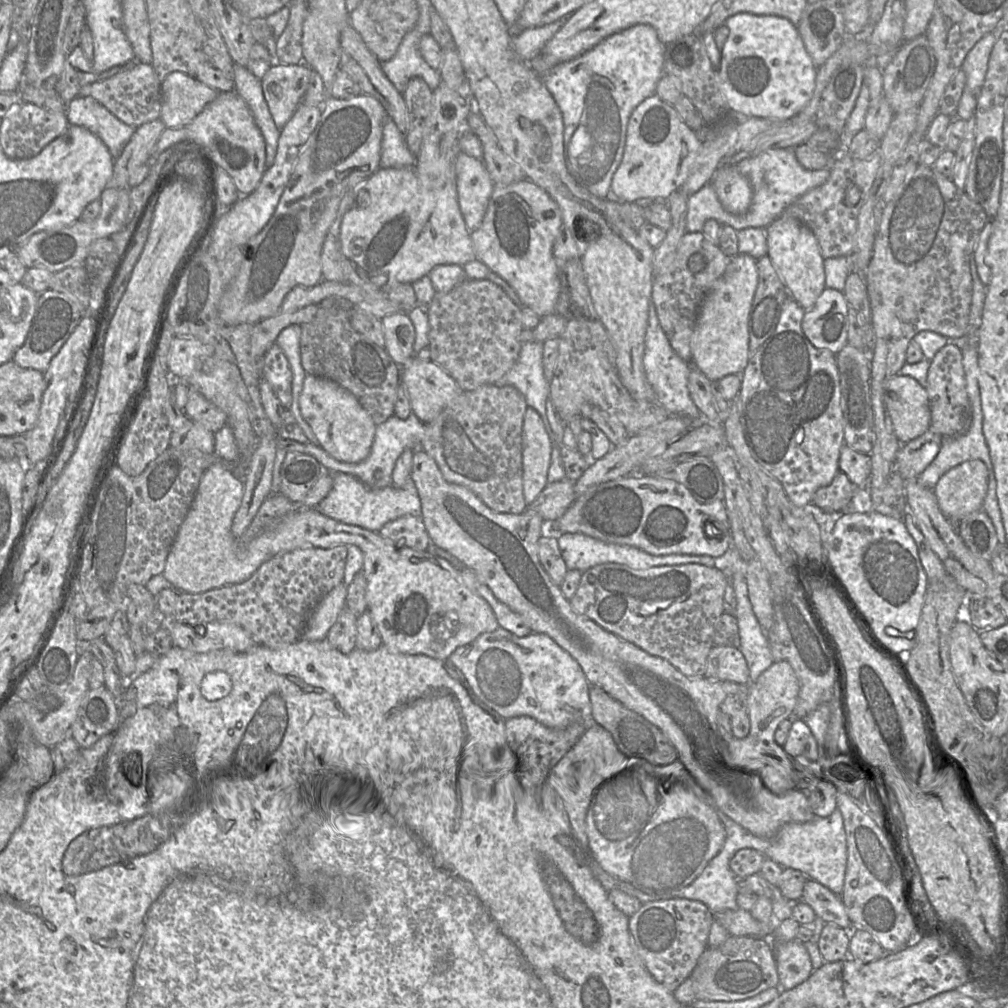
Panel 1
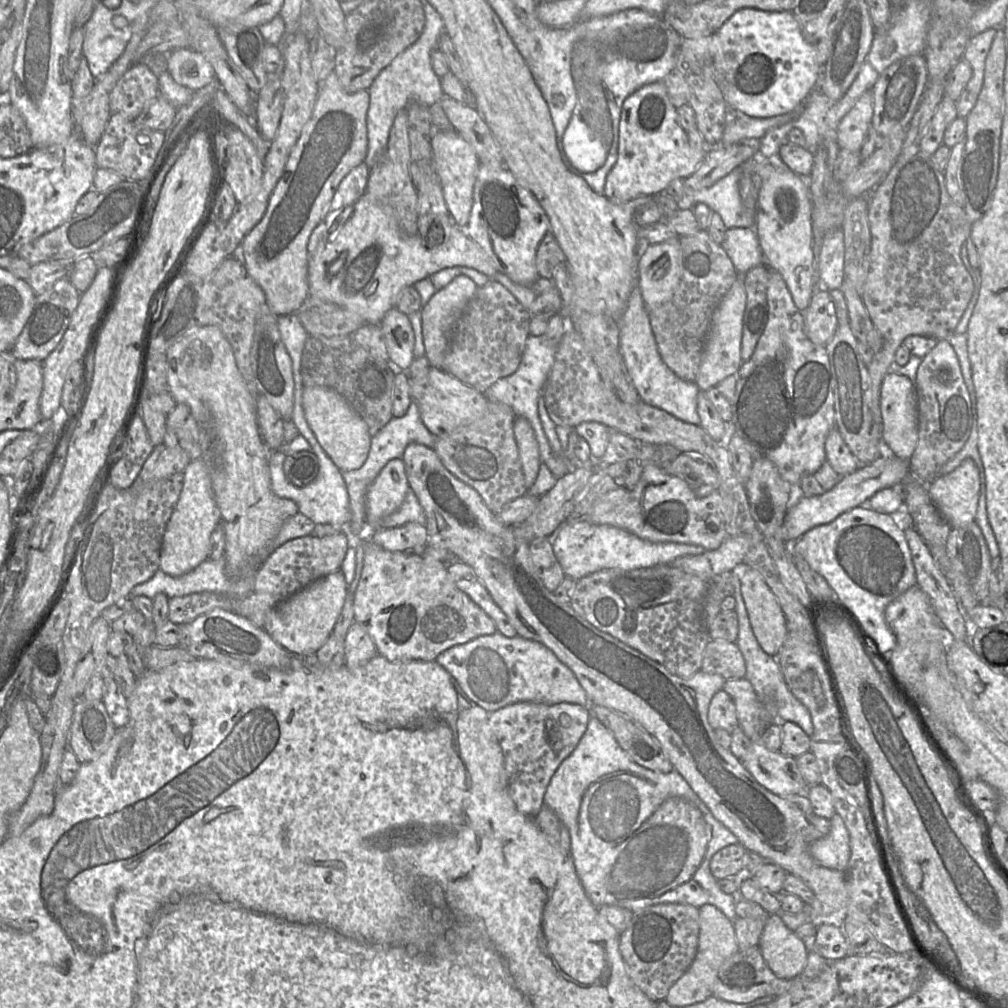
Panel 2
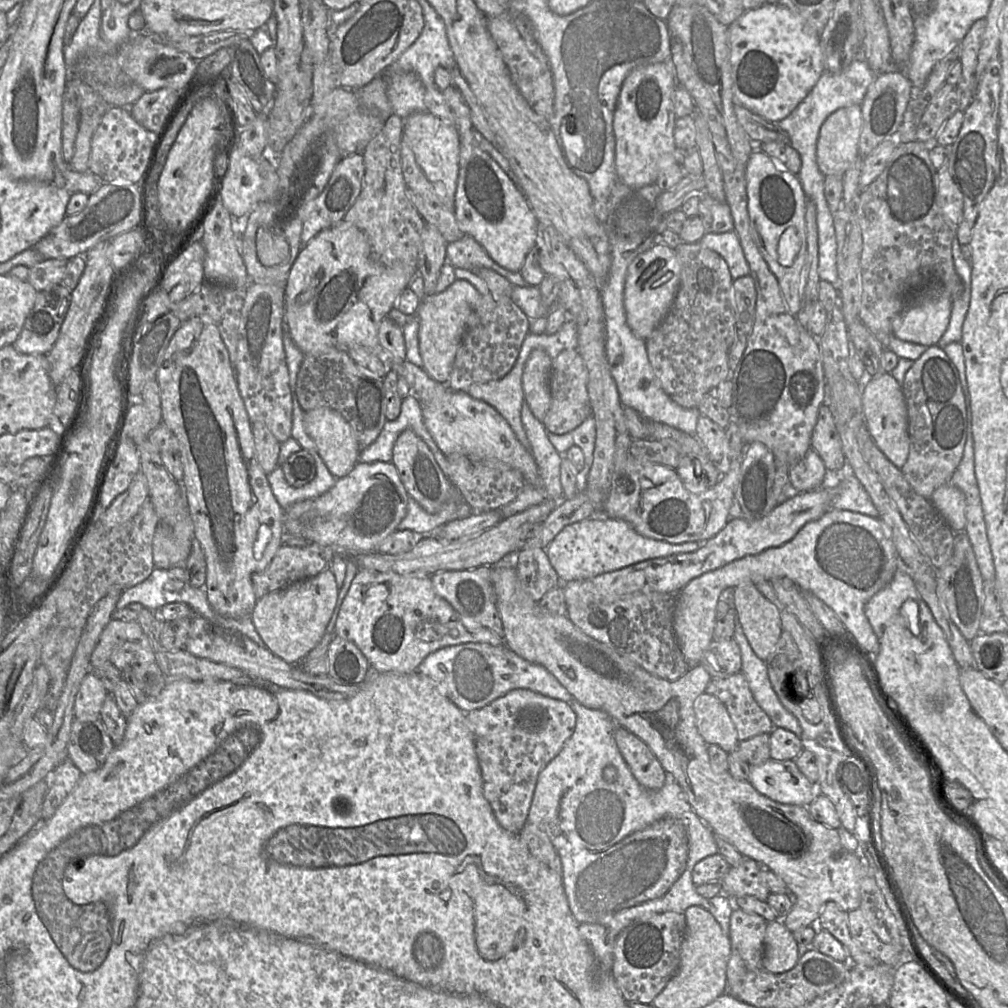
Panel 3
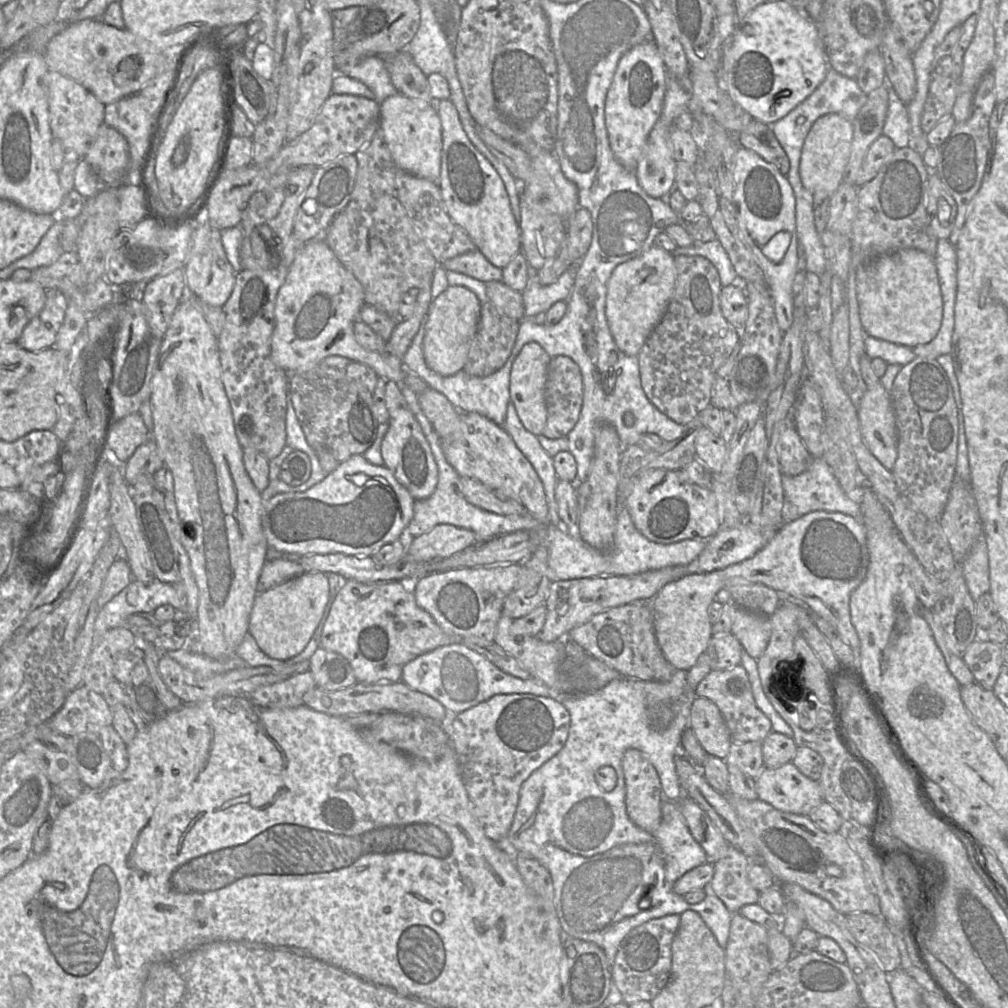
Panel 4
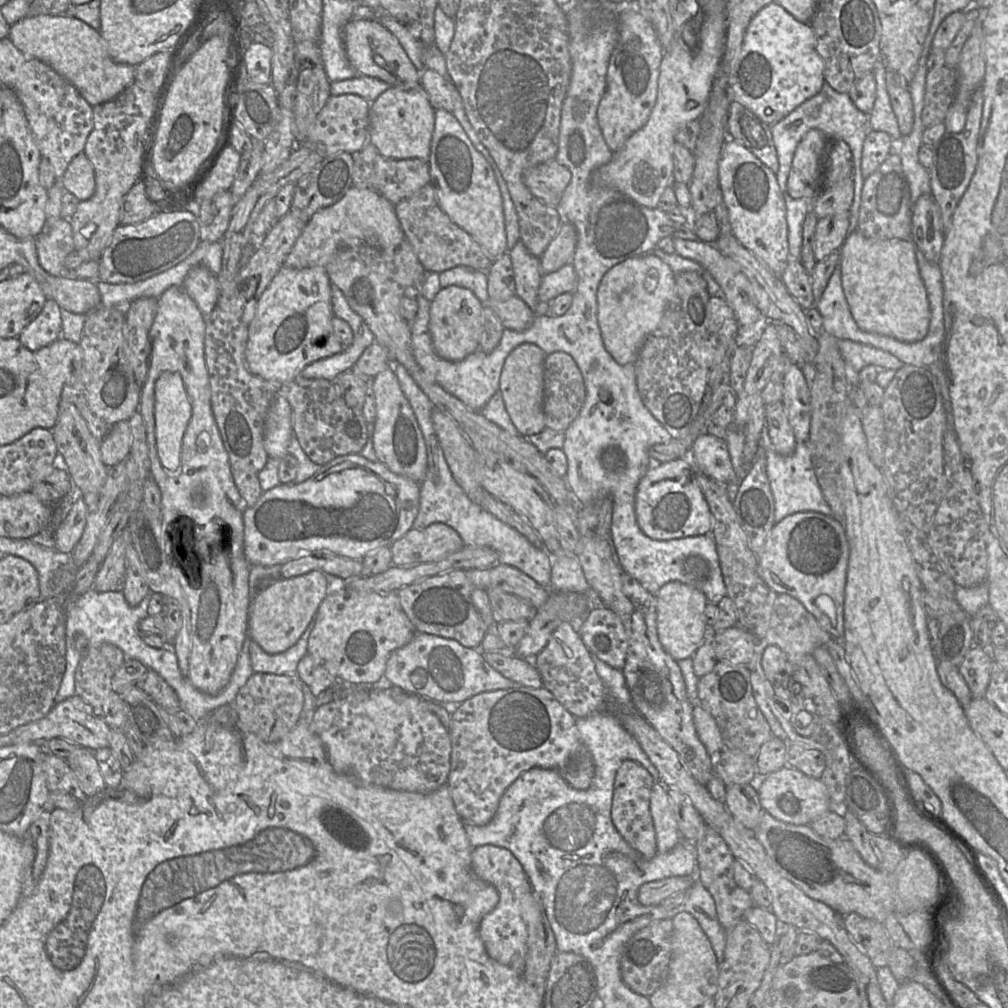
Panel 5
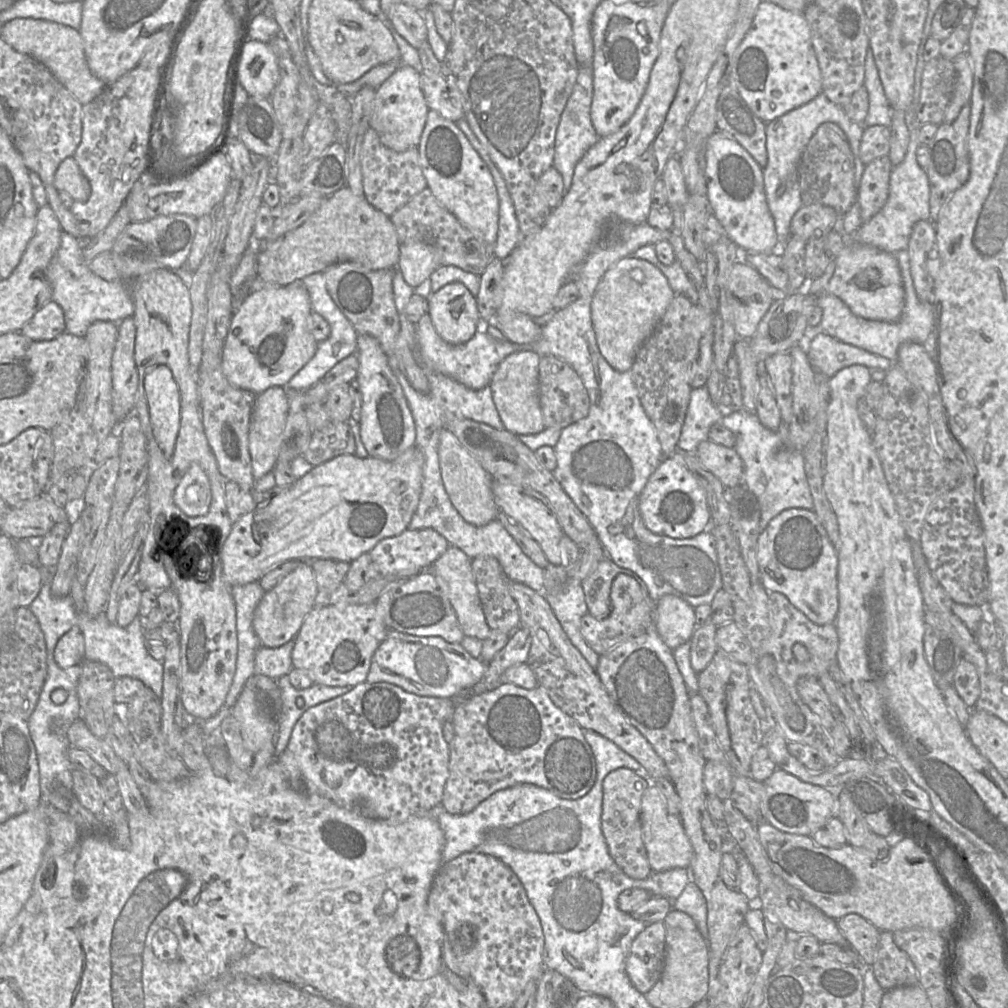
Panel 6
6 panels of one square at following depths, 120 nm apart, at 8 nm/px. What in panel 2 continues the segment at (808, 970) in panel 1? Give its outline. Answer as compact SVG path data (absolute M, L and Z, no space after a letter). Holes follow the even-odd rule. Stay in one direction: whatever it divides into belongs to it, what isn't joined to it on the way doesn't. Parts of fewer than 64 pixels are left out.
M769 915L760 936L759 947L764 961L772 973L780 979L791 979L800 974L805 968L808 951L803 941L795 933L785 927L780 915Z

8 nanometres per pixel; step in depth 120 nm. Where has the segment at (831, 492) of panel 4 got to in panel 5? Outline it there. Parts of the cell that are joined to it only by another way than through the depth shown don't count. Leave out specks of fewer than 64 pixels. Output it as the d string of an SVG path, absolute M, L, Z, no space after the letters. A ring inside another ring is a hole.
M797 442L795 451L790 456L782 456L774 449L764 450L767 476L774 497L775 524L797 512L818 512L832 516L832 510L825 501L812 465L810 449L806 442Z

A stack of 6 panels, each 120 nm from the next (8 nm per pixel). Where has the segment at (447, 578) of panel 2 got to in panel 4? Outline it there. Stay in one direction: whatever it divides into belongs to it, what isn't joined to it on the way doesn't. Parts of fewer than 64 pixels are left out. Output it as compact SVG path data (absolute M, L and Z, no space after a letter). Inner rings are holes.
M347 580L331 604L319 647L344 656L357 682L371 684L401 681L406 663L437 647L454 643L462 643L480 653L508 674L523 679L532 678L515 657L495 642L480 638L461 639L445 633L433 617L418 606L412 588L405 588L399 580L370 583Z

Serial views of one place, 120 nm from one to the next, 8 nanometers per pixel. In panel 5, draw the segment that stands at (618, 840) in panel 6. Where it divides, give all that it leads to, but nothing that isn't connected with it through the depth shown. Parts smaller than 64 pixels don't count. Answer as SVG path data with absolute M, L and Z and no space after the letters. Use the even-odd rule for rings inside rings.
M624 760L618 768L611 806L611 820L623 839L645 859L651 859L656 853L656 838L649 800L654 780L649 772L639 763Z

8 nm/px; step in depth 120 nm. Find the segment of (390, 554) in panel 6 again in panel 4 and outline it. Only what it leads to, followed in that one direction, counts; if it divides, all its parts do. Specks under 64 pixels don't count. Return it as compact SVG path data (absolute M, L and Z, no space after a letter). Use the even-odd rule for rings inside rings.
M438 524L426 533L410 538L406 554L415 560L444 559L475 545L474 532L452 524Z

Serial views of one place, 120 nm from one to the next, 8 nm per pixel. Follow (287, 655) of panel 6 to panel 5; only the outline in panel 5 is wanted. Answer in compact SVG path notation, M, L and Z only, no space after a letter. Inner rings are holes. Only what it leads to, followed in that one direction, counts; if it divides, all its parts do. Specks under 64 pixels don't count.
M315 614L297 642L280 653L267 653L252 640L249 646L249 653L253 671L276 675L296 673L299 661L307 653L308 638L314 625Z

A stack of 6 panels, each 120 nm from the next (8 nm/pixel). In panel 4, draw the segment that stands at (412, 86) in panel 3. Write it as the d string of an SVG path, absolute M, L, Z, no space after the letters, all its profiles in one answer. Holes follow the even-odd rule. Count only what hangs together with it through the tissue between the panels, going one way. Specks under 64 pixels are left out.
M367 56L353 67L338 67L337 74L342 74L364 83L374 93L374 100L378 104L386 98L398 94L382 56Z

